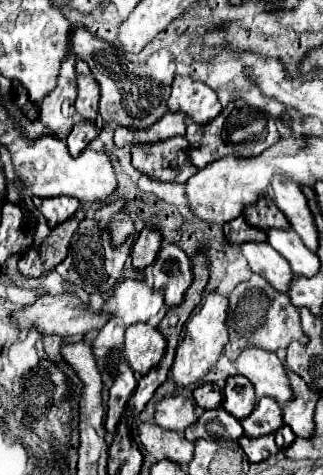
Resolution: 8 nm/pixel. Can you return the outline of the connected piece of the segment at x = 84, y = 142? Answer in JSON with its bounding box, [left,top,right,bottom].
[66,120,98,156]

